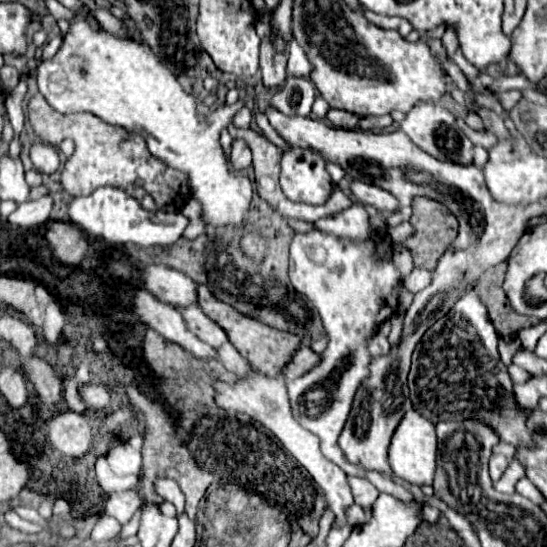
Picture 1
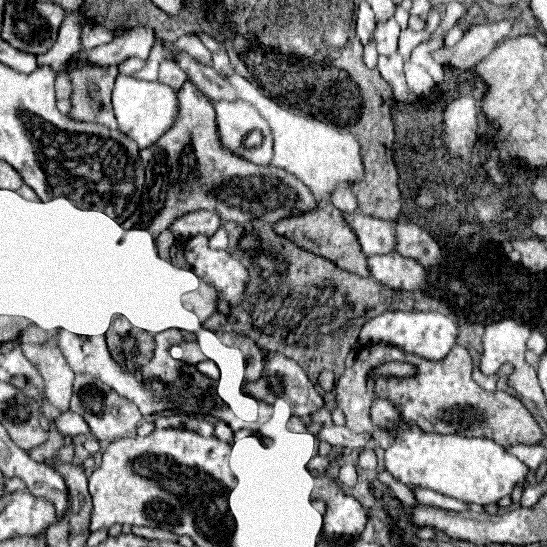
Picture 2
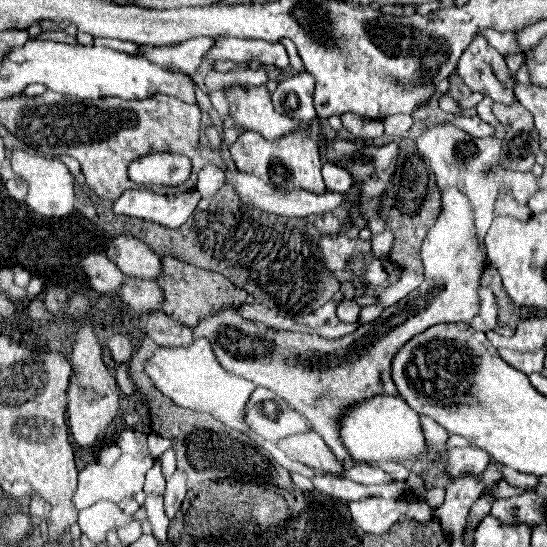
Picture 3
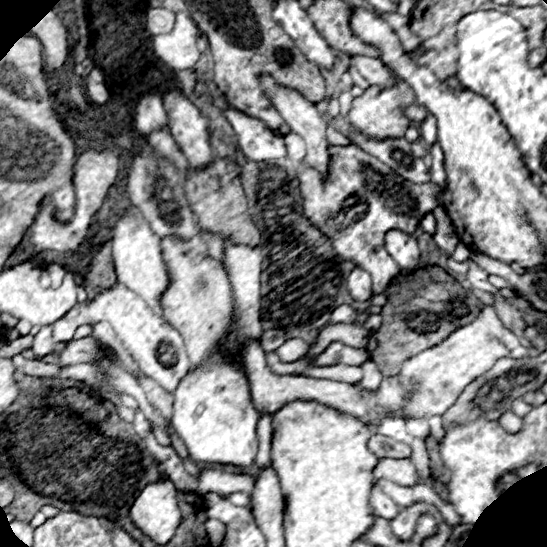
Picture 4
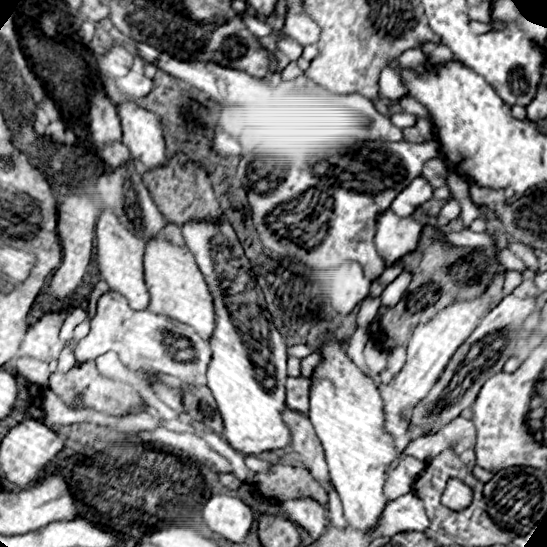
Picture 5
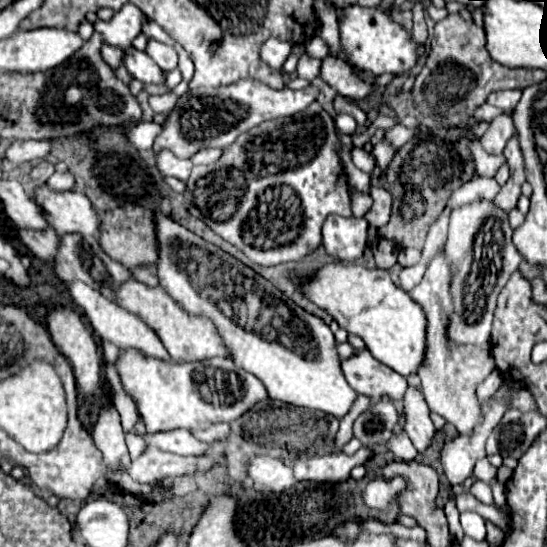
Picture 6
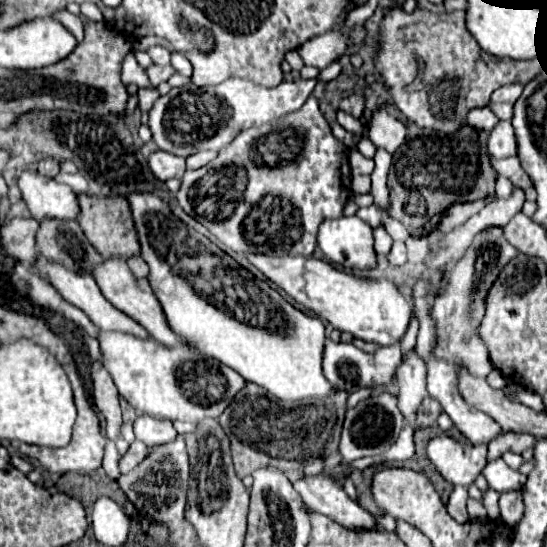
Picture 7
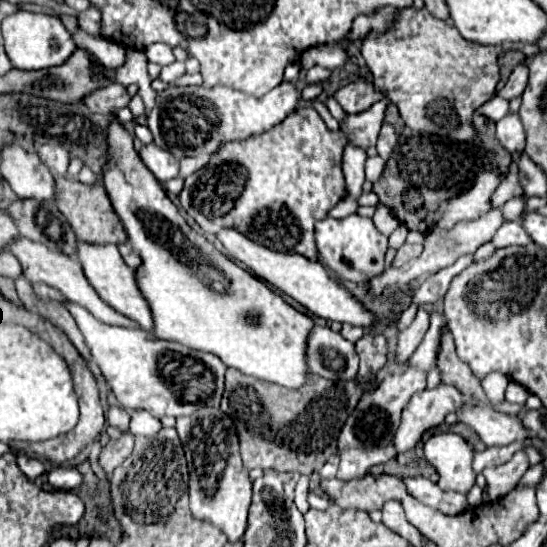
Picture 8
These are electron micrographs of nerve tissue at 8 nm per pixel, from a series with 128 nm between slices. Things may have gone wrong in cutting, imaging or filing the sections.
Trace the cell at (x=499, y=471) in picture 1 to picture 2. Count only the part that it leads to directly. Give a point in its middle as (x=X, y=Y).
(x=62, y=88)

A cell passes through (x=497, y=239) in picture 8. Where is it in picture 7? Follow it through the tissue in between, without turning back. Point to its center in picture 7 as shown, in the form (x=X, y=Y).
(x=531, y=240)

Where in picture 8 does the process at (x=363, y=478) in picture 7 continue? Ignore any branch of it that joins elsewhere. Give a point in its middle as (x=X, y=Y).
(x=410, y=465)

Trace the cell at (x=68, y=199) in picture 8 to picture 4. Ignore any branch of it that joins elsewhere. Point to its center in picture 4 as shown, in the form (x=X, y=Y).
(x=215, y=195)

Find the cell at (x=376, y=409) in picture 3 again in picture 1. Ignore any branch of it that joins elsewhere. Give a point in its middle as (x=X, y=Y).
(x=413, y=449)

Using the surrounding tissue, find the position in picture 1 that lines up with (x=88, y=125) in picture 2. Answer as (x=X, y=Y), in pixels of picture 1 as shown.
(x=457, y=426)

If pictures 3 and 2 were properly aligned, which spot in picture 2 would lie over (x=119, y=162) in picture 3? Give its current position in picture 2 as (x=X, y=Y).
(x=434, y=380)

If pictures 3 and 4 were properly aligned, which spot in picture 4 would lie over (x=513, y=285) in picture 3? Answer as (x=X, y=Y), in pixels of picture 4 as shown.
(x=440, y=454)

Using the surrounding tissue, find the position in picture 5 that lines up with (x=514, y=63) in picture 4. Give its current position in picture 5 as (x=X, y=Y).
(x=466, y=17)

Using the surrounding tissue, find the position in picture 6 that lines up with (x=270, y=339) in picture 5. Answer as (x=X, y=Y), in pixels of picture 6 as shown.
(x=309, y=326)

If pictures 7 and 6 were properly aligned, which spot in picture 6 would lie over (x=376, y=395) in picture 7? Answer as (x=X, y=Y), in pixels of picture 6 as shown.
(x=376, y=392)

